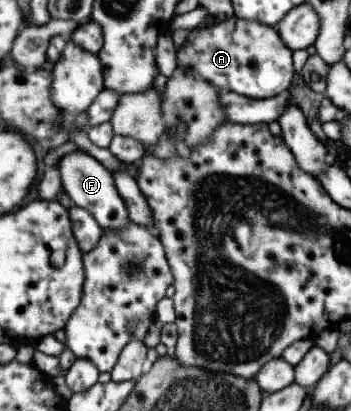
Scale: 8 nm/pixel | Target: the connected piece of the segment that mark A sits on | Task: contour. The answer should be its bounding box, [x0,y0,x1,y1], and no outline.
[177,17,292,99]

